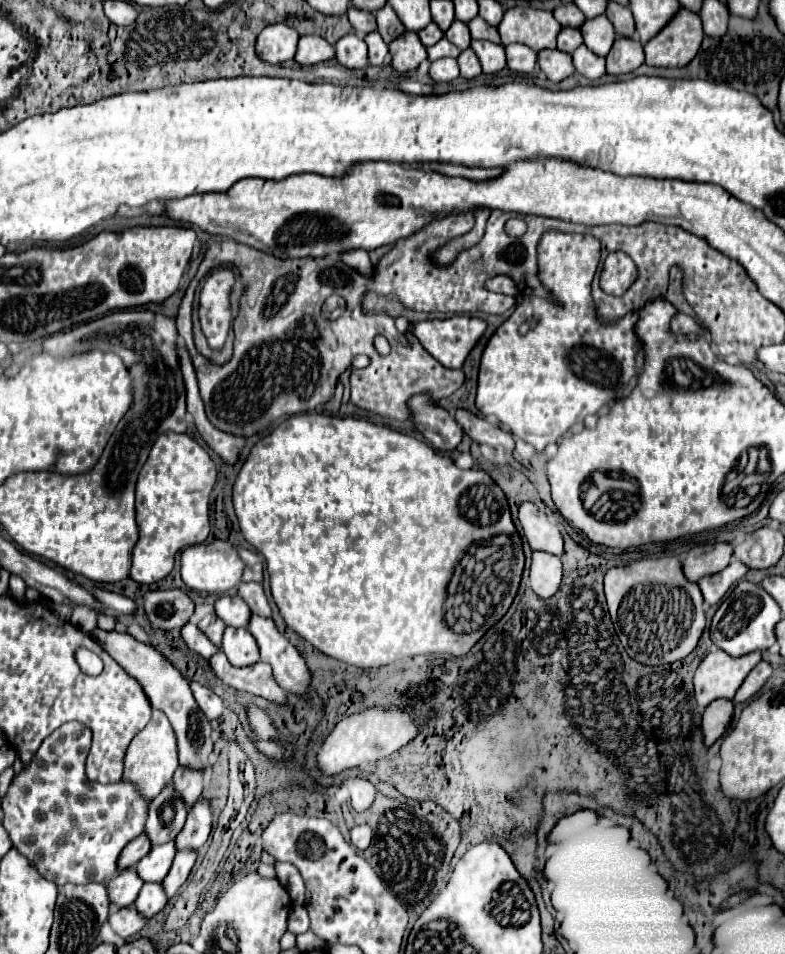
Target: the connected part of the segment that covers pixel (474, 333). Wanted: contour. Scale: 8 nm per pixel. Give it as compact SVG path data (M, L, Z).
M453 316L447 320L425 320L411 326L421 346L443 366L461 368L475 342L485 332L485 322L475 316Z

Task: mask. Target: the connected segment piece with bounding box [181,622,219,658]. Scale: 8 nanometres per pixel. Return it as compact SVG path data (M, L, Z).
M189 622L189 624L183 626L181 636L183 636L183 640L187 642L187 646L189 646L193 652L197 652L199 656L203 656L203 658L209 658L209 656L213 656L213 654L219 652L219 648L217 648L215 644L211 644L211 640L209 640L207 636L203 636L201 630L199 630L193 622Z

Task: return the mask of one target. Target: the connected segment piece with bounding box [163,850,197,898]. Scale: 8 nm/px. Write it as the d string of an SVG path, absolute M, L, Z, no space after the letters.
M195 850L177 852L177 856L173 860L173 866L171 866L169 874L163 880L163 888L165 888L167 898L173 898L179 892L179 888L185 884L187 876L189 876L193 864L195 864L195 858L197 858L197 852Z

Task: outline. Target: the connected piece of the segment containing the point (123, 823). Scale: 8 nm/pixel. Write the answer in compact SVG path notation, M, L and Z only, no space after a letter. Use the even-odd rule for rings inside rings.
M63 724L43 740L29 766L23 766L23 770L13 776L1 804L3 826L11 838L11 844L45 880L53 880L57 886L103 882L113 876L117 872L117 858L121 850L143 832L149 812L149 802L137 792L135 784L129 784L129 780L119 780L117 784L97 784L87 778L85 758L89 748L91 732L85 724Z

